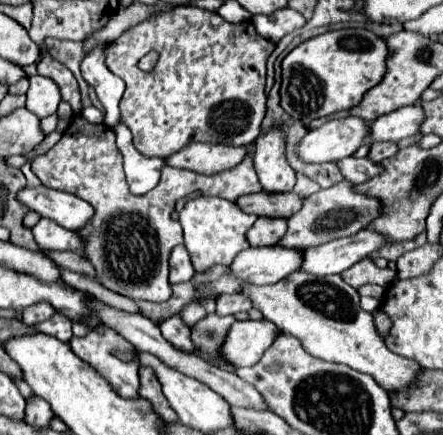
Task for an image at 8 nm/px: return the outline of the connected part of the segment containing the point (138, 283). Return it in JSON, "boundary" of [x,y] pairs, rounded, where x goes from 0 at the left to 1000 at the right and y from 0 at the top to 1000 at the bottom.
{"boundary":[[[102,122],[84,145],[84,163],[88,172],[111,177],[129,191],[138,228],[151,232],[165,251],[165,278],[147,297],[142,315],[102,356],[74,366],[74,398],[102,430],[165,444],[210,471],[210,508],[192,517],[187,536],[178,536],[174,526],[174,540],[192,554],[187,591],[205,600],[233,660],[305,692],[377,692],[391,674],[377,646],[381,582],[395,563],[413,559],[404,513],[386,503],[395,467],[440,444],[445,434],[454,448],[481,448],[517,462],[535,462],[535,453],[544,448],[589,439],[589,421],[571,389],[571,366],[553,361],[544,379],[481,402],[431,398],[427,389],[372,379],[372,389],[363,389],[359,425],[345,439],[309,453],[291,439],[291,425],[282,416],[278,361],[260,333],[255,297],[242,287],[210,287],[192,278],[192,269],[183,269],[183,218],[165,168],[133,140],[115,136],[111,122]]]}

